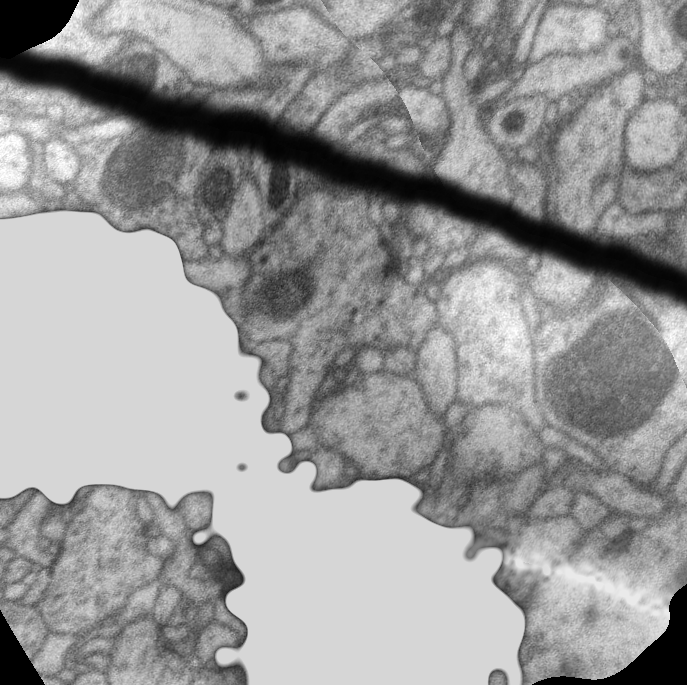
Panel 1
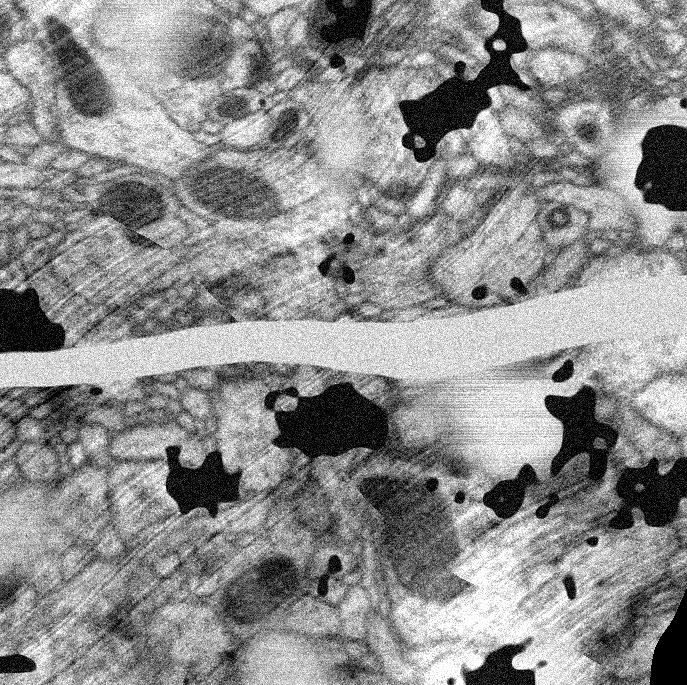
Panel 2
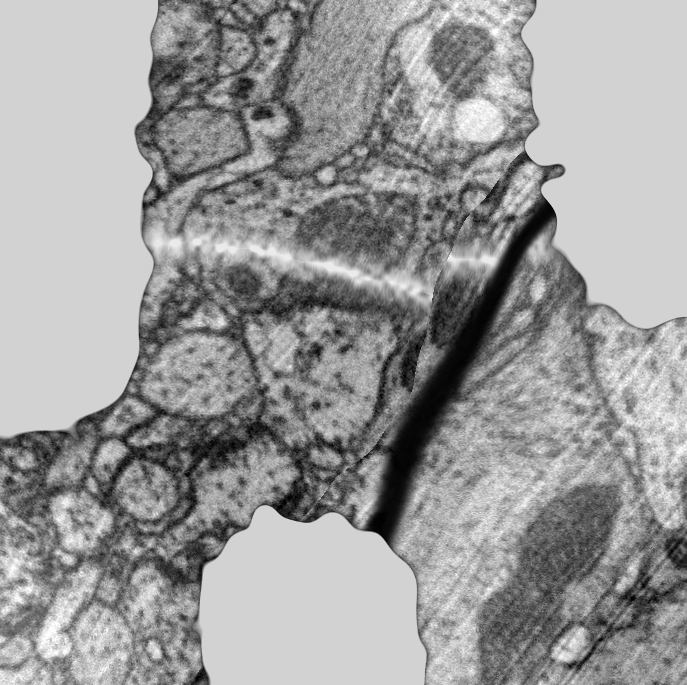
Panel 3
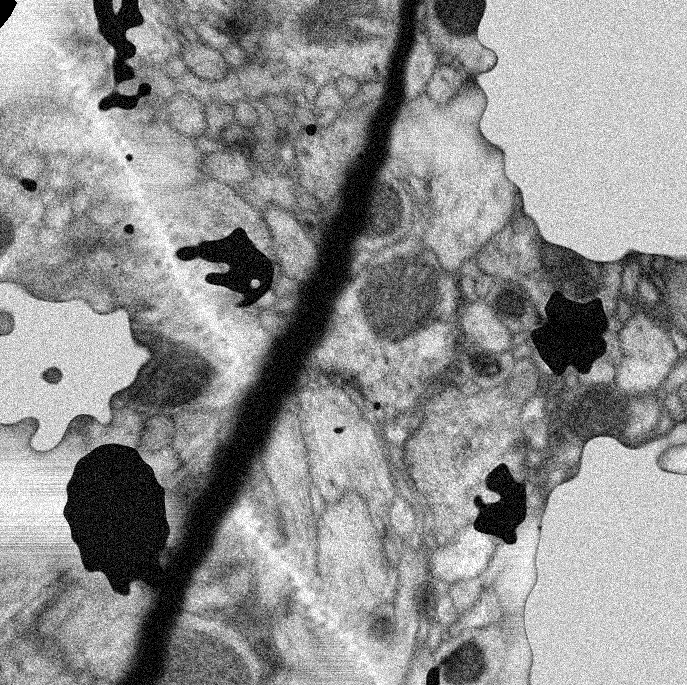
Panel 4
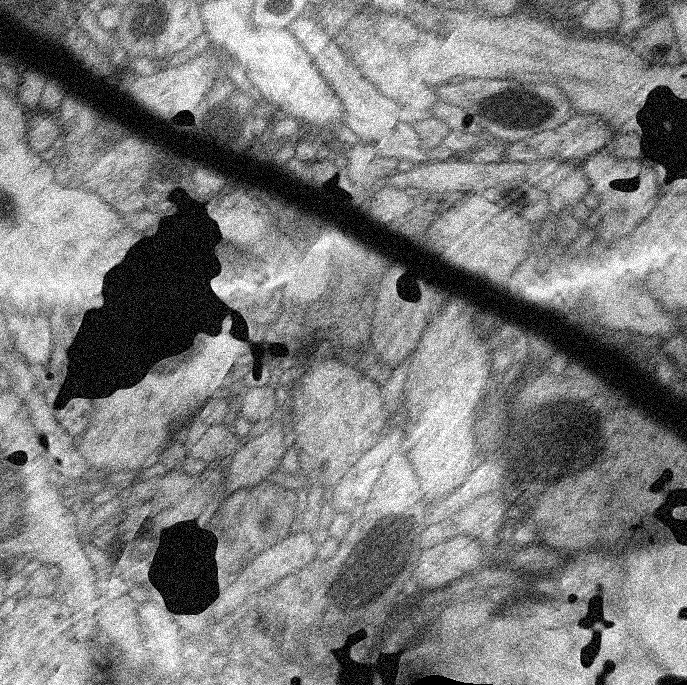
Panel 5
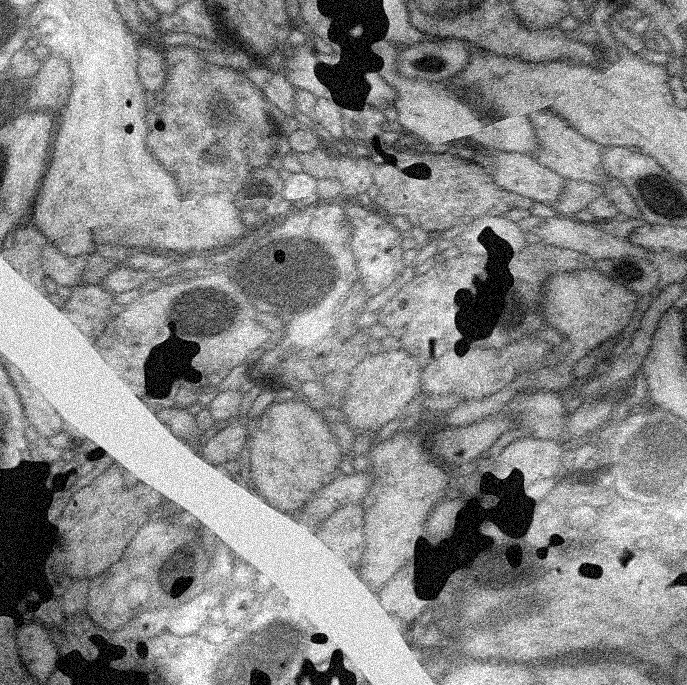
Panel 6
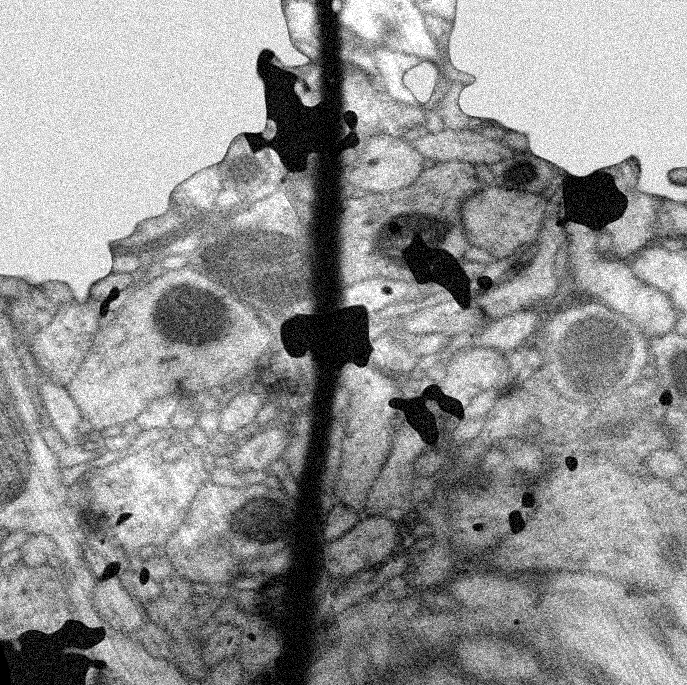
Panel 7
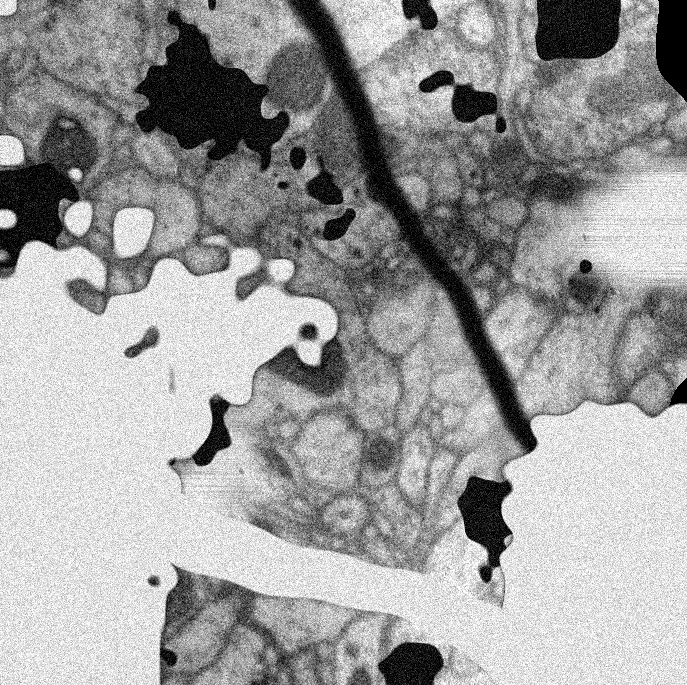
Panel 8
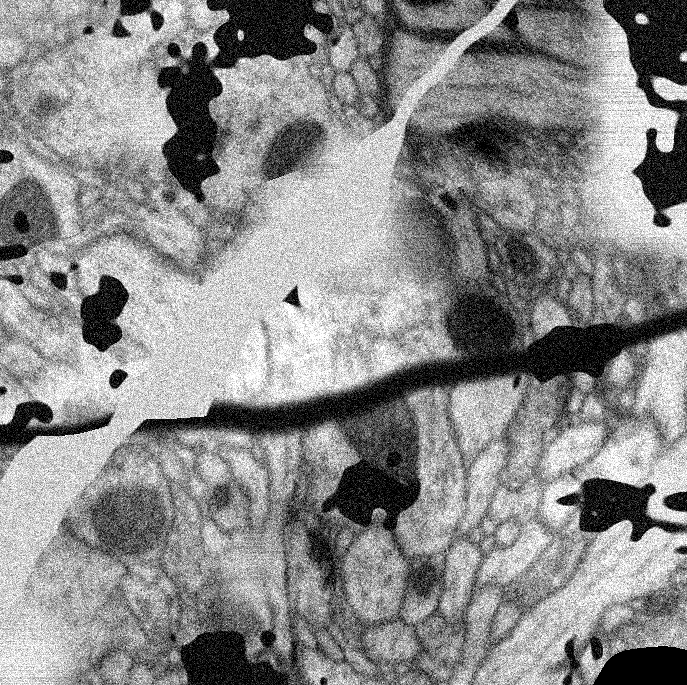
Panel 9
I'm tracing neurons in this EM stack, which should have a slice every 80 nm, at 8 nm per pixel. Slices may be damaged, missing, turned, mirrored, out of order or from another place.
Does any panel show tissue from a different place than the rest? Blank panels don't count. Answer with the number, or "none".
3

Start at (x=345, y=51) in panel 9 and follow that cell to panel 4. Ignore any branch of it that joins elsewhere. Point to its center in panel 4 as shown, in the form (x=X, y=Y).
(x=414, y=65)

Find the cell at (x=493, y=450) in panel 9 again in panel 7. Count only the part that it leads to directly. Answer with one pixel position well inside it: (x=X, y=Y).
(x=443, y=143)

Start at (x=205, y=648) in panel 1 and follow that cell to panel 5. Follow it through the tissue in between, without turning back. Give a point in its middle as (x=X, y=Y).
(x=43, y=581)

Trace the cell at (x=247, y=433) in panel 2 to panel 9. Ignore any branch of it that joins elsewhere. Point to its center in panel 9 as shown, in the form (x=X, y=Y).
(x=154, y=302)

